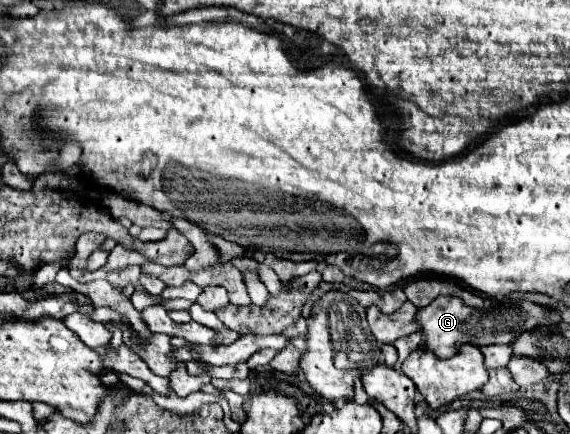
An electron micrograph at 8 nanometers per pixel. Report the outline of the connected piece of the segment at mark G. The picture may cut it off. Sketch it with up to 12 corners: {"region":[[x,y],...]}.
{"region":[[439,296],[415,316],[439,360],[471,342],[471,308]]}

